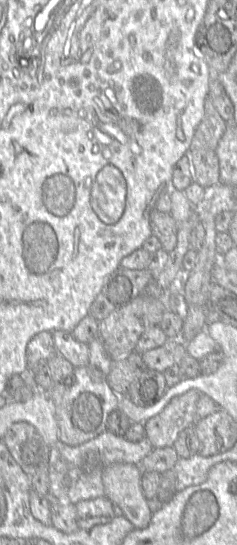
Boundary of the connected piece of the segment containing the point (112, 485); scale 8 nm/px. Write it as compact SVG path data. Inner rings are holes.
M115 463L105 468L102 483L107 499L121 508L135 529L148 526L152 511L141 488L140 465Z

